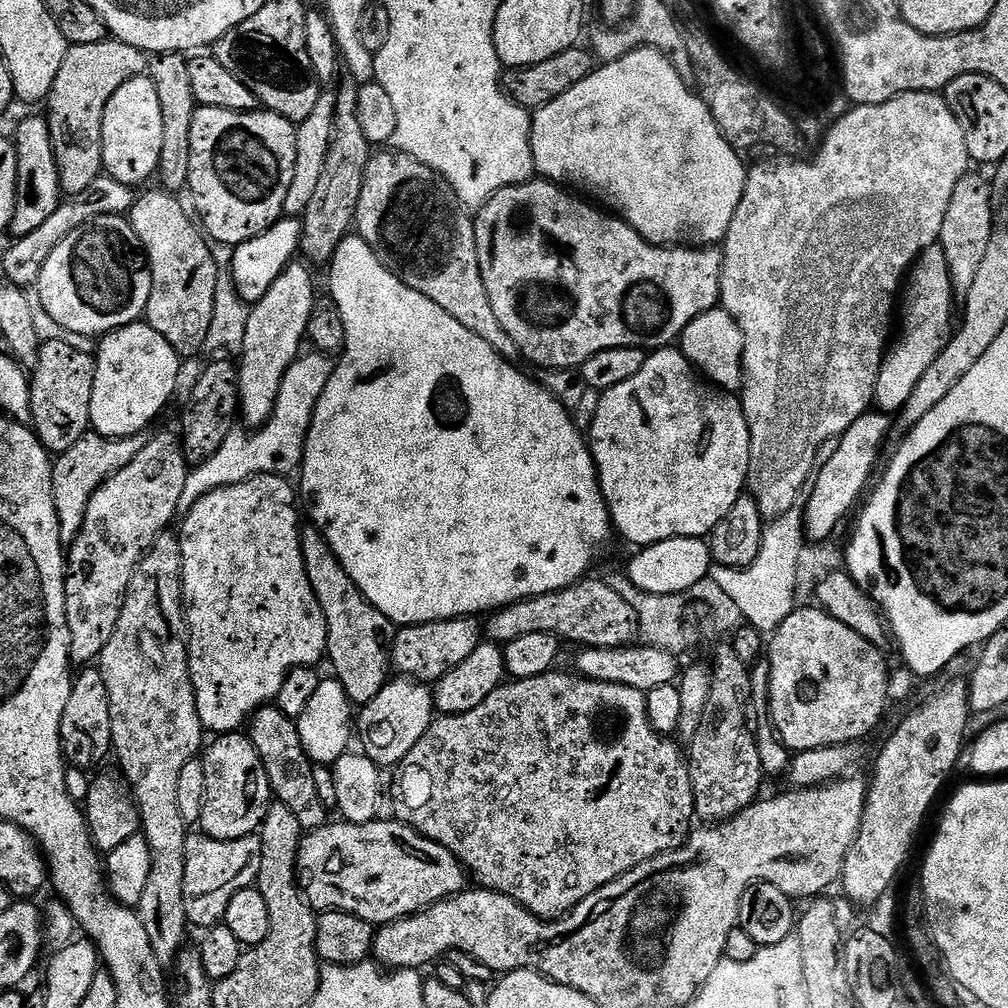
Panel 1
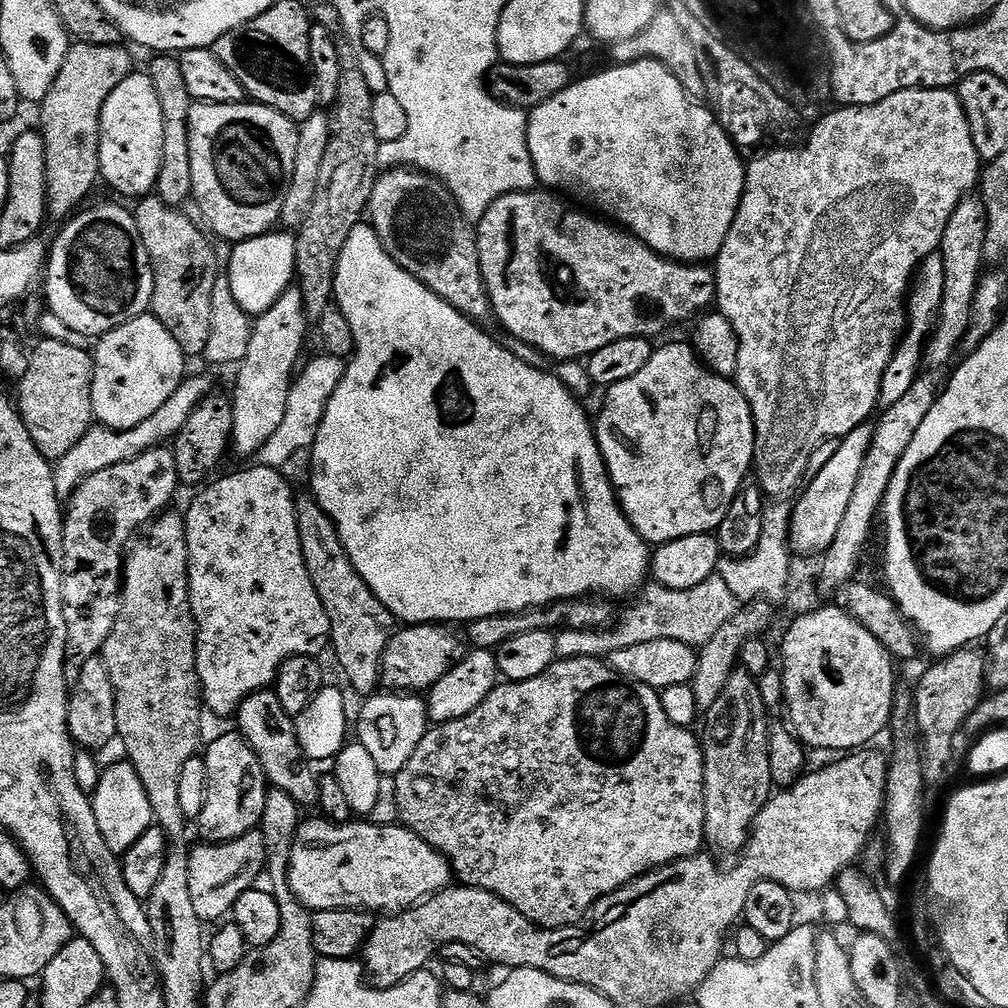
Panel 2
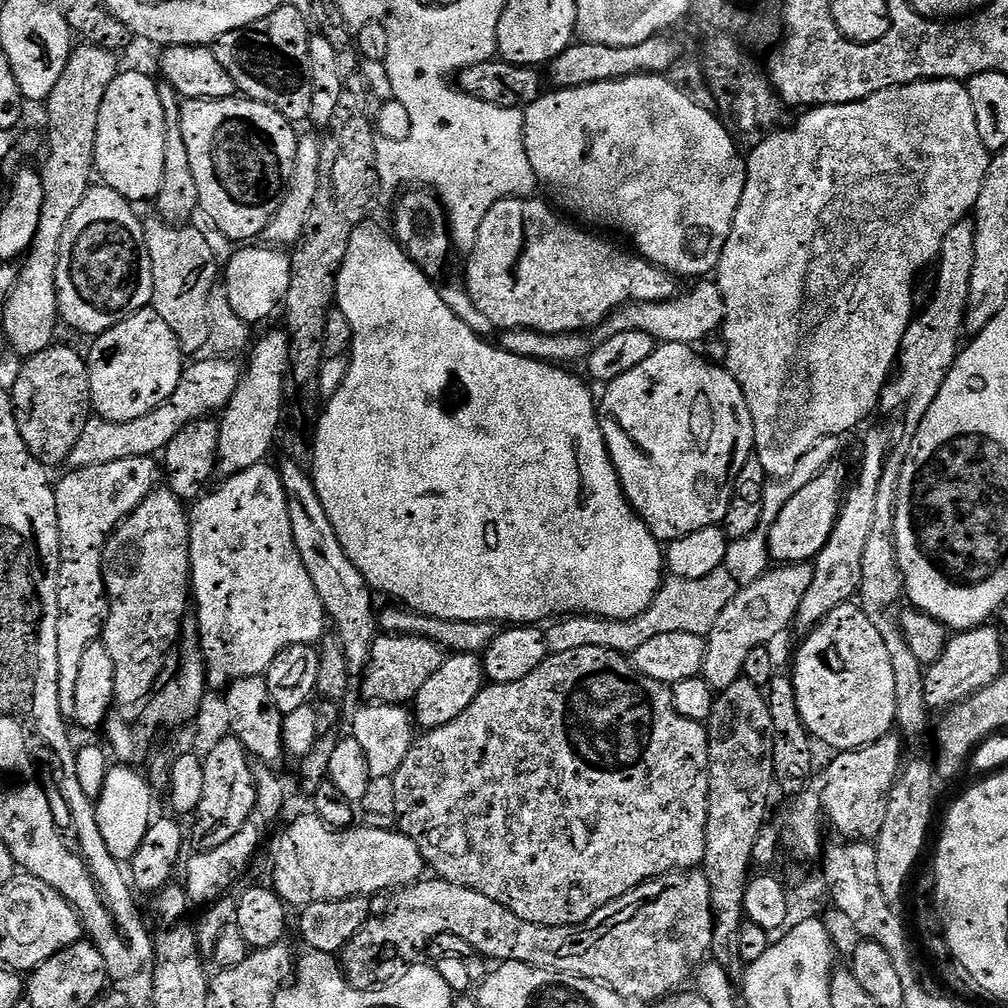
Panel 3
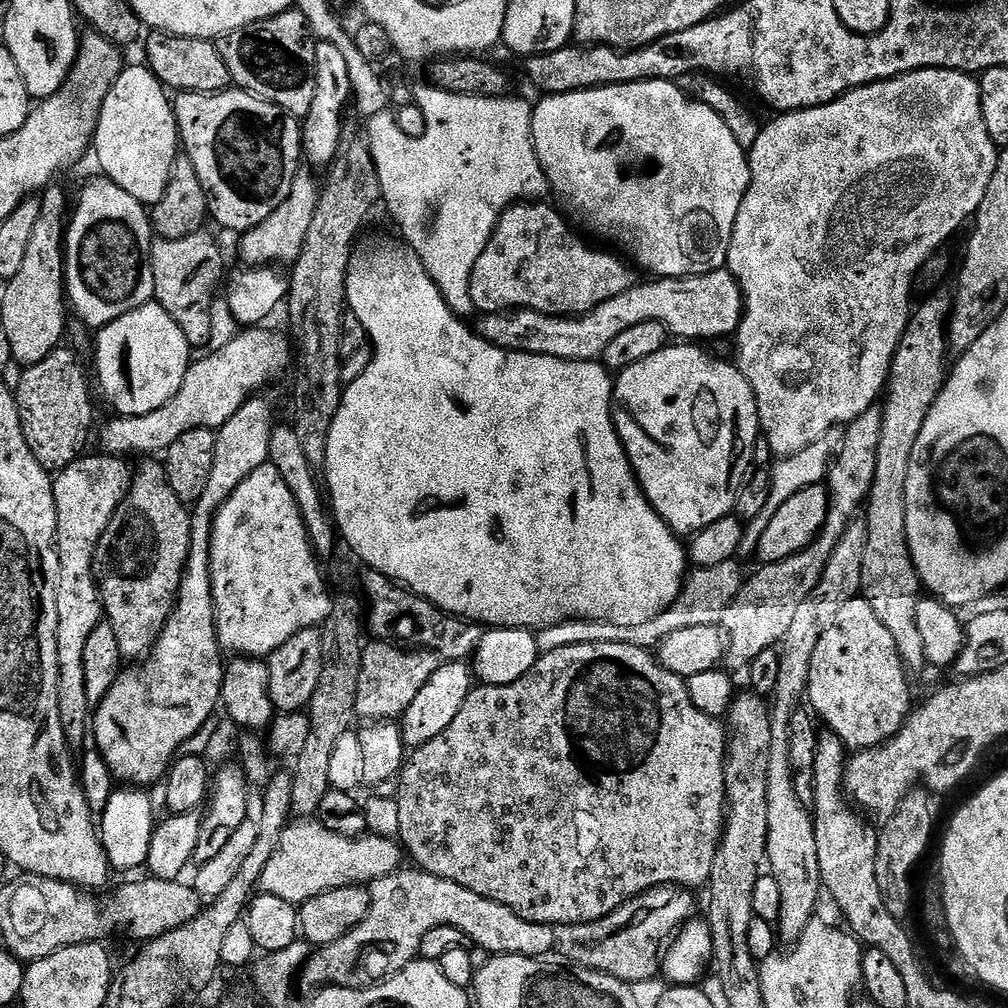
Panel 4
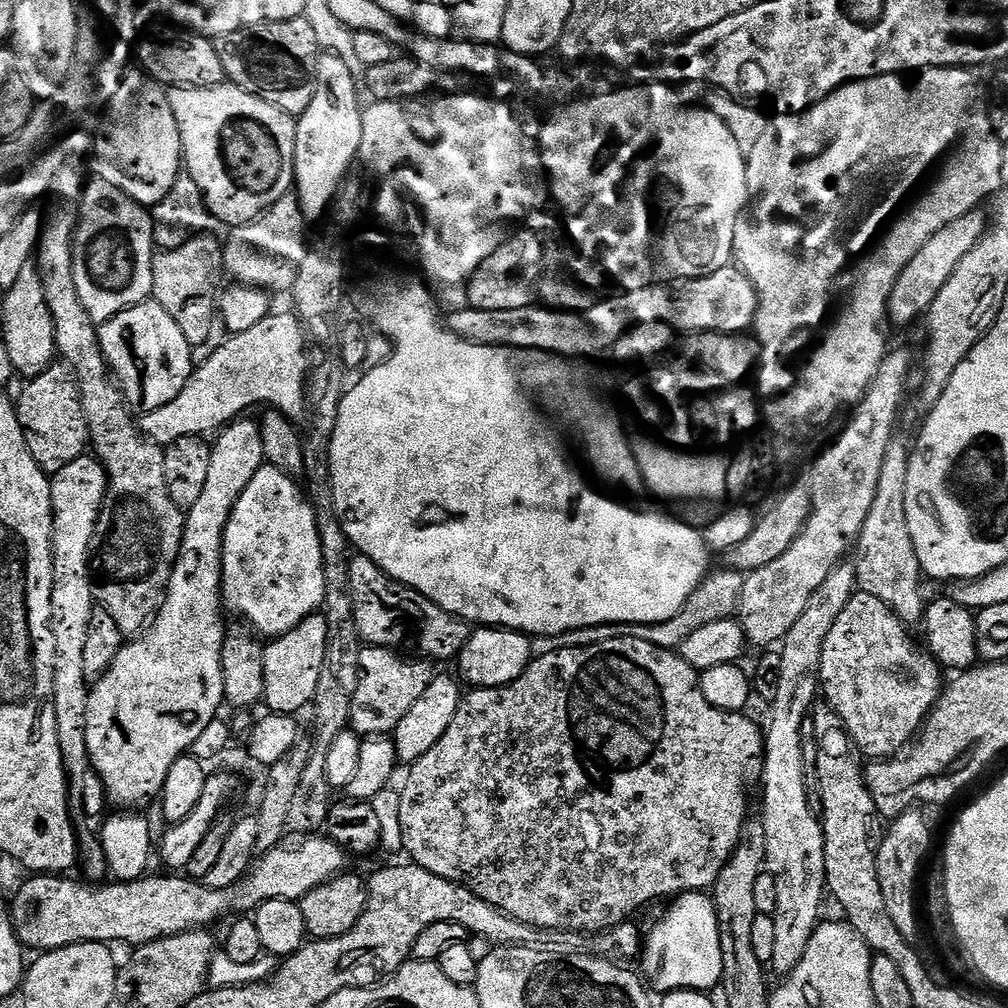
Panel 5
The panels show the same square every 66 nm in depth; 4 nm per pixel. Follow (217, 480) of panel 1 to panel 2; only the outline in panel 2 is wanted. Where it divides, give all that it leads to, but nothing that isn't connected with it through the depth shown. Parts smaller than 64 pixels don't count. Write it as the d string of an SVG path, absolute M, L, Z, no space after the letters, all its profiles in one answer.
M325 352L319 355L308 364L306 362L293 379L282 423L258 454L259 463L263 467L283 469L286 467L284 465L298 452L309 451L316 441L318 426L325 414L325 406L328 404L329 398L333 396L334 390L337 389L347 368L347 361L343 357L332 356Z

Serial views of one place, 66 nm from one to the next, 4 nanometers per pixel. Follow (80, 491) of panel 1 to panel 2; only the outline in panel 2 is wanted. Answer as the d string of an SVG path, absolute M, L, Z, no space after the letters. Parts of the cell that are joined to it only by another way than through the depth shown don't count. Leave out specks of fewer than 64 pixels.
M189 375L180 383L178 390L174 390L174 394L170 394L170 399L159 410L154 410L154 414L150 414L150 418L146 418L146 422L138 422L138 426L134 426L130 430L114 430L103 426L88 428L86 434L82 434L78 446L74 446L74 450L70 450L70 454L55 461L52 477L56 495L61 498L71 497L72 493L78 490L78 486L82 486L82 482L86 478L90 478L90 474L98 474L98 470L106 470L110 466L130 462L146 450L159 448L175 441L182 426L186 426L186 418L190 418L190 414L198 406L198 402L205 400L212 391L212 384L206 377Z

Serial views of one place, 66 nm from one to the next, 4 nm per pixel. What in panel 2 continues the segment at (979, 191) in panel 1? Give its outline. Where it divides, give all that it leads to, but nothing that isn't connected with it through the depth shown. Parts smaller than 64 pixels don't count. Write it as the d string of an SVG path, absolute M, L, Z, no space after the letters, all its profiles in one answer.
M979 195L963 196L942 230L942 242L938 255L942 258L942 304L936 319L936 326L928 337L923 359L932 368L940 368L951 358L961 345L972 317L974 294L980 285L980 278L986 268L984 243L988 229L988 215L983 199Z

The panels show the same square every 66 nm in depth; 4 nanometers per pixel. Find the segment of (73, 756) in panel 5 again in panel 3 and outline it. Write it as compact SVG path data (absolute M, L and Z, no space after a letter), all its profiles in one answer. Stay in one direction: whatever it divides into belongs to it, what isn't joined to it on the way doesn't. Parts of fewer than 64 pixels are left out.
M139 456L106 462L102 466L74 468L65 473L54 484L60 535L58 690L62 714L65 718L71 718L82 658L88 647L103 637L104 624L108 621L108 594L104 591L104 547L108 545L112 531L151 492L156 491L162 480L162 468L153 457Z

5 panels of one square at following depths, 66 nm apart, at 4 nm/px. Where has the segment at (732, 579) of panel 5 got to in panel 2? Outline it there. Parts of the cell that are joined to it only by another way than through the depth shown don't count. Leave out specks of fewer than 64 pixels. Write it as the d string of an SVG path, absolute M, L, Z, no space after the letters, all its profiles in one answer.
M718 574L706 578L706 582L701 582L699 586L690 586L690 590L670 590L652 582L636 598L636 605L611 626L566 628L557 631L557 657L562 660L579 656L606 658L618 650L642 646L642 642L659 640L674 640L693 646L703 646L710 642L710 638L714 638L714 634L718 634L718 630L722 630L722 626L726 626L726 622L730 622L730 618L738 611L736 595Z

